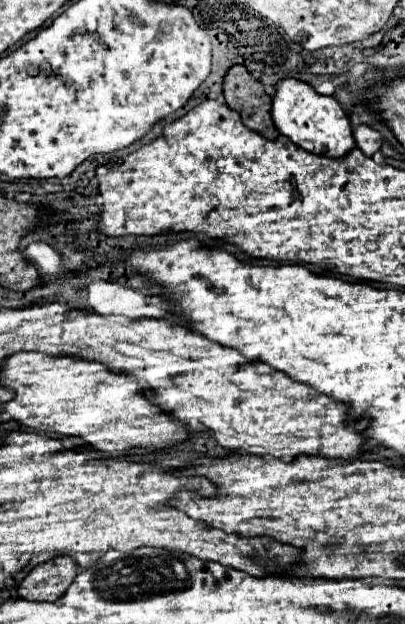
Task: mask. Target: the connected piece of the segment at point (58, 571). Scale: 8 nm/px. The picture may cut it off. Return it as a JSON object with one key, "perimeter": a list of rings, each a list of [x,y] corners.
{"perimeter":[[[57,556],[35,566],[19,586],[19,596],[37,602],[55,602],[79,574],[79,566],[71,556]]]}

